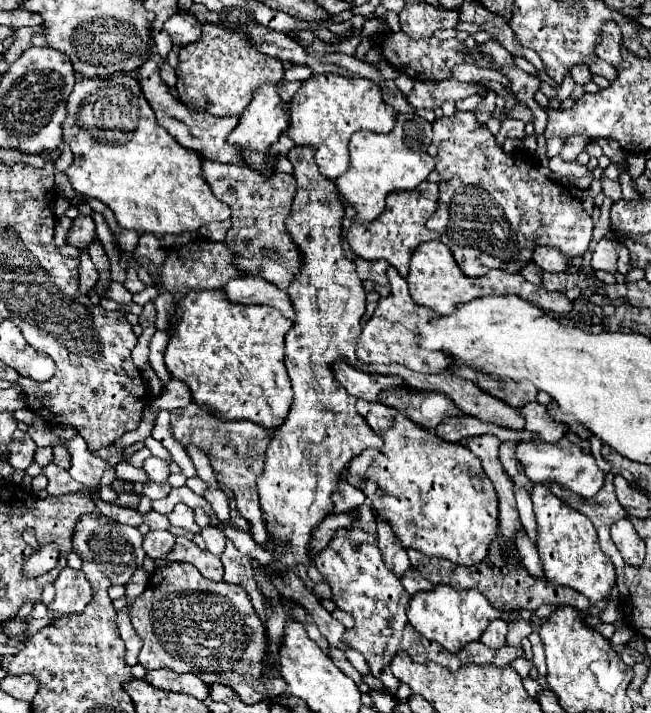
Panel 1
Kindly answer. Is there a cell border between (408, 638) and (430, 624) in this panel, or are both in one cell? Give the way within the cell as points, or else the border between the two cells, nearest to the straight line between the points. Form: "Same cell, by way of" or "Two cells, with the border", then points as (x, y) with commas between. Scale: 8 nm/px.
Two cells, with the border (411, 597), (409, 610), (407, 611), (410, 624), (423, 637), (438, 642), (448, 652), (452, 654), (459, 652)

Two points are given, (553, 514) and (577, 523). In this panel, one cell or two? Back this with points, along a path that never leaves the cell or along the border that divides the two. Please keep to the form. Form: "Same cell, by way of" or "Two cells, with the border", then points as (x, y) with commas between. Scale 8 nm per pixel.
Same cell, by way of (557, 521), (577, 522)

